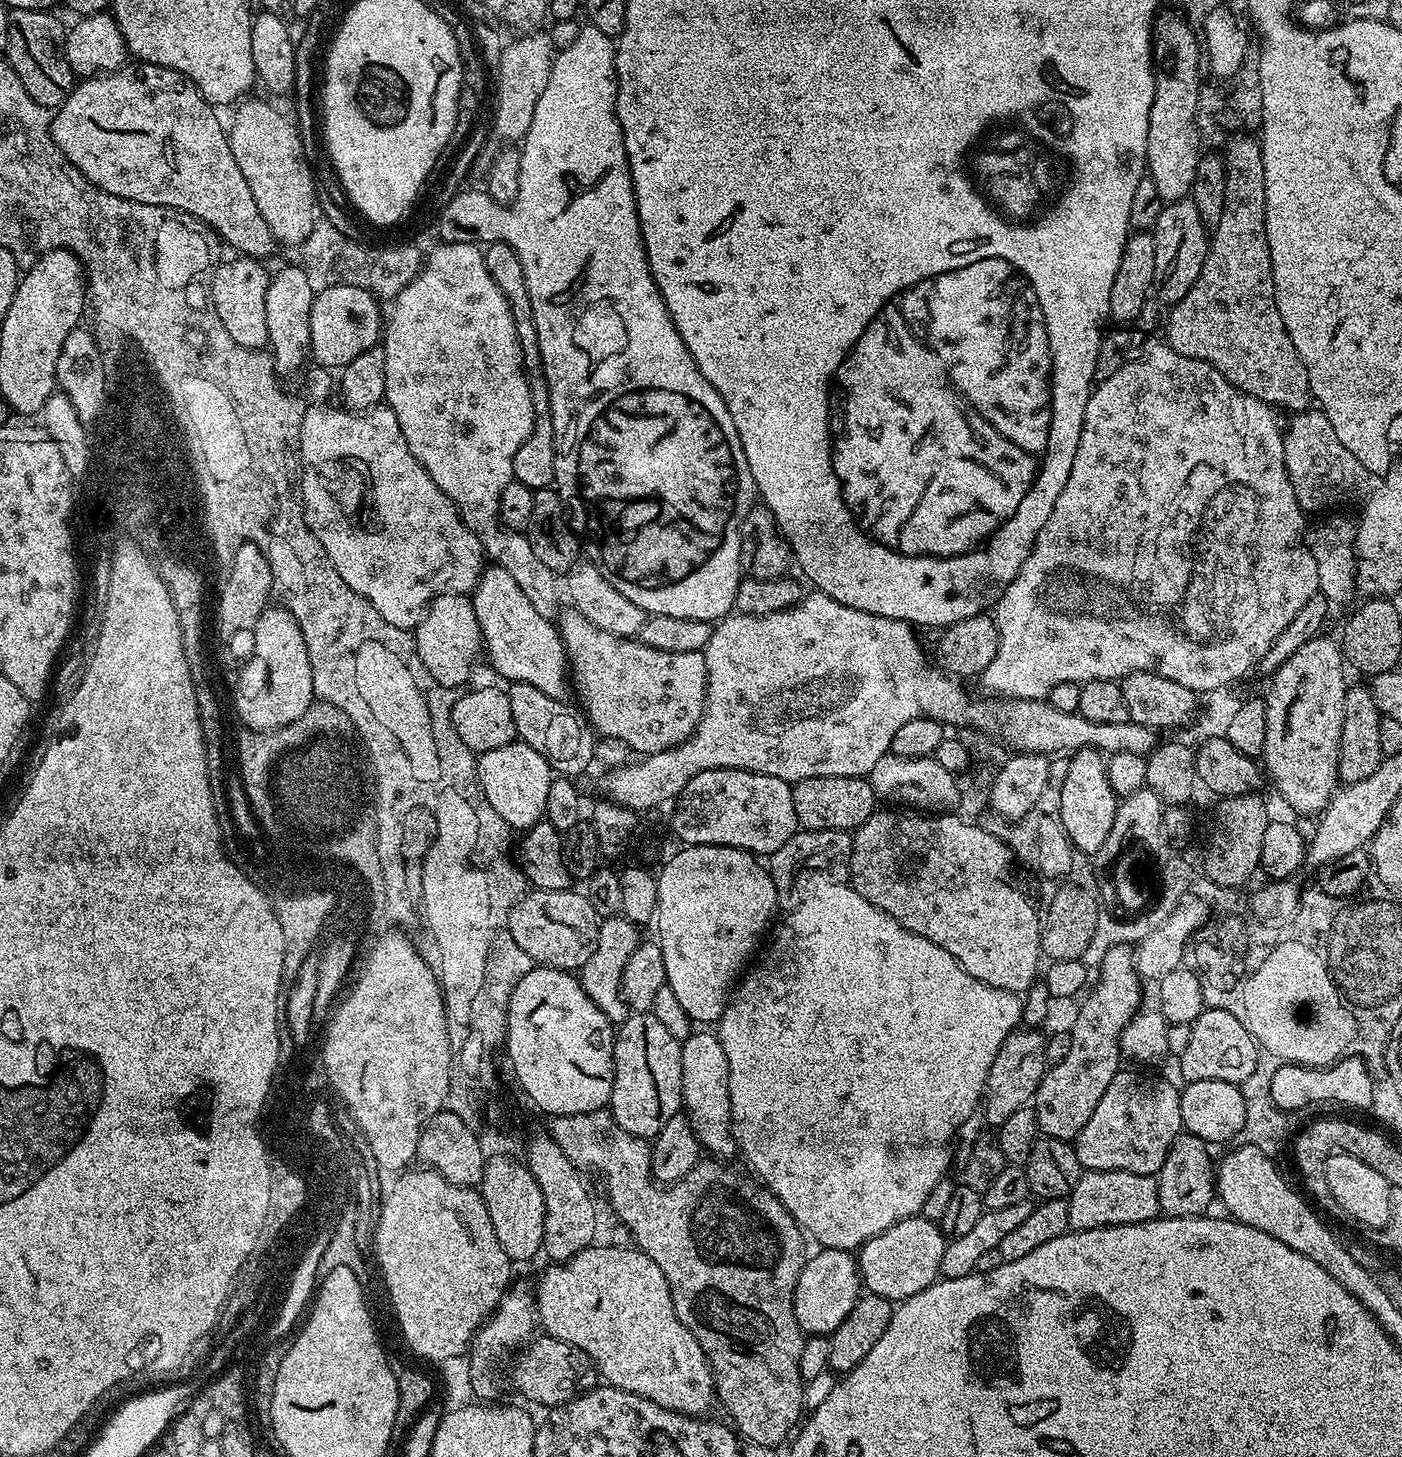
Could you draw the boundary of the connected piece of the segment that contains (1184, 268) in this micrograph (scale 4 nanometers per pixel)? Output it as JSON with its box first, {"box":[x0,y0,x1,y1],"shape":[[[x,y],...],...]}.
{"box":[1150,198,1210,306],"shape":[[[1191,198],[1165,203],[1150,231],[1154,238],[1154,292],[1165,305],[1171,306],[1186,298],[1186,290],[1202,274],[1210,232],[1200,220],[1198,206]]]}

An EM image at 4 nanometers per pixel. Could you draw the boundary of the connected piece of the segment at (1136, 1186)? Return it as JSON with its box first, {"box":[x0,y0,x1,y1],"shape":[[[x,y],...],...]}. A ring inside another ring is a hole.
{"box":[1066,1170,1161,1232],"shape":[[[1126,1170],[1081,1171],[1074,1190],[1066,1199],[1070,1210],[1068,1227],[1074,1232],[1141,1224],[1161,1215],[1156,1176],[1130,1174]]]}

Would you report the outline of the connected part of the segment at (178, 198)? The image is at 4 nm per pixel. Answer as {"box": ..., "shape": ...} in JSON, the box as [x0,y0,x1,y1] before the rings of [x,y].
{"box":[50,62,278,258],"shape":[[[128,62],[123,68],[117,68],[114,72],[105,72],[95,76],[81,79],[72,89],[72,93],[65,98],[63,104],[55,109],[50,120],[52,137],[66,154],[66,158],[77,168],[86,179],[94,186],[106,190],[106,194],[114,194],[118,198],[126,198],[134,202],[142,202],[150,206],[162,206],[163,208],[179,208],[180,211],[190,214],[207,224],[217,237],[225,245],[228,244],[237,253],[265,258],[278,248],[278,242],[272,237],[270,226],[266,226],[266,218],[262,218],[258,211],[258,202],[254,202],[254,194],[250,194],[250,186],[246,186],[246,178],[242,178],[242,170],[238,170],[238,162],[234,162],[234,150],[230,150],[230,142],[225,125],[220,125],[220,120],[216,117],[217,109],[204,99],[204,95],[191,84],[187,78],[175,68],[159,68],[157,64],[146,64],[143,62]]]}

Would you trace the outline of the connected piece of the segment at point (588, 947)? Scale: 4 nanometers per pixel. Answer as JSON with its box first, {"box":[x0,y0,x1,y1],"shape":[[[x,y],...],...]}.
{"box":[508,888,600,972],"shape":[[[572,888],[562,891],[532,890],[521,896],[520,901],[510,910],[508,919],[510,934],[514,938],[514,942],[518,942],[518,946],[522,946],[522,950],[526,950],[526,954],[530,954],[530,958],[537,965],[574,972],[585,965],[594,952],[594,946],[597,945],[600,917],[595,912],[587,895],[573,890]]]}

